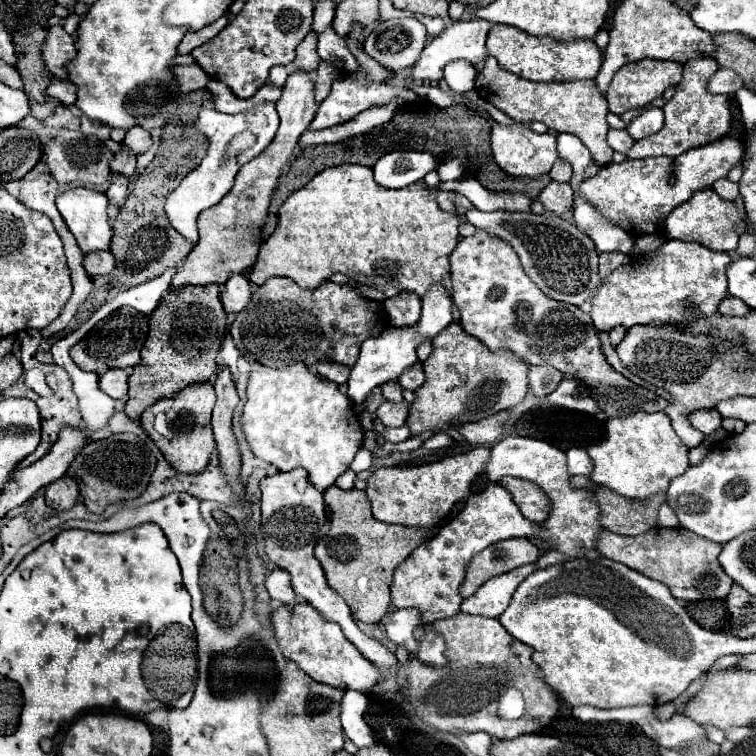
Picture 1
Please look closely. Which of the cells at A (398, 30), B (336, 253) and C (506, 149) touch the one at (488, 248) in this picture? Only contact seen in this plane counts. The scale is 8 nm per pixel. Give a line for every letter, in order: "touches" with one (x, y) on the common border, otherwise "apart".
A: apart
B: touches (449, 256)
C: apart

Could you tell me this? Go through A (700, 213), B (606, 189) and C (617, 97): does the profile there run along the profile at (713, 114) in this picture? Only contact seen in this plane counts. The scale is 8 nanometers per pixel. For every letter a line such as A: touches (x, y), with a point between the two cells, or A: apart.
A: apart
B: touches (676, 155)
C: touches (682, 75)

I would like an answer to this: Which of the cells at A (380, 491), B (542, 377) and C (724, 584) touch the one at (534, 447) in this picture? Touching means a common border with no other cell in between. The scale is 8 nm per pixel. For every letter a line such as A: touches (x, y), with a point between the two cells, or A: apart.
A: touches (488, 457)
B: apart
C: touches (597, 539)

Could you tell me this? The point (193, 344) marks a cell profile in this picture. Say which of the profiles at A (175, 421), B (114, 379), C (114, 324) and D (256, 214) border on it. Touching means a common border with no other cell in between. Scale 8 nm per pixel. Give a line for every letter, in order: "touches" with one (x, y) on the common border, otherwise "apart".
A: touches (172, 397)
B: touches (127, 384)
C: touches (143, 342)
D: touches (195, 285)

